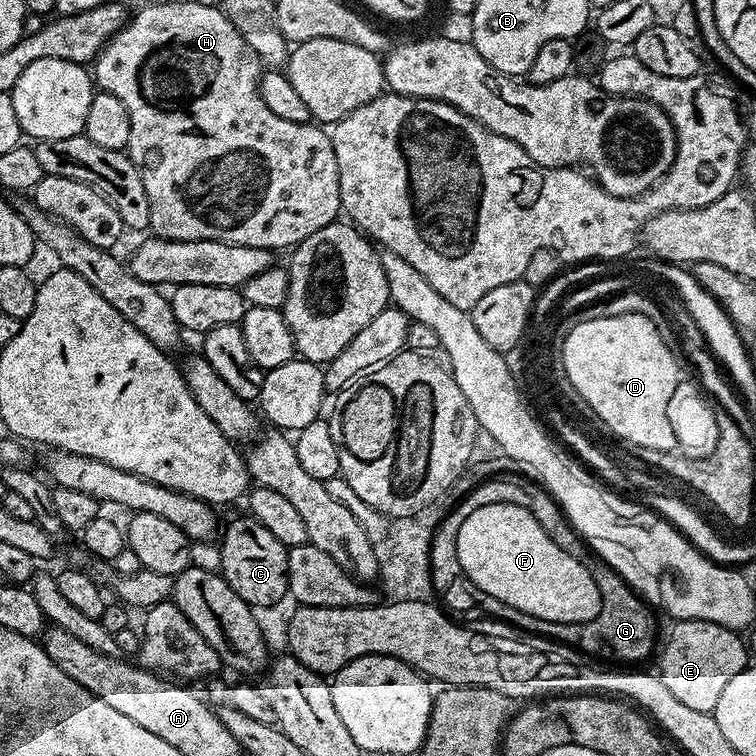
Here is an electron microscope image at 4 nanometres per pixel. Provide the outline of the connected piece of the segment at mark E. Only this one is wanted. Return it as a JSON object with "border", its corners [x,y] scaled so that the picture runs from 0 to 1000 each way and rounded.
{"border":[[[897,820],[888,827],[889,837],[884,841],[884,848],[878,852],[878,864],[873,868],[873,884],[870,893],[876,902],[881,902],[881,909],[897,929],[906,934],[914,934],[918,939],[946,943],[950,934],[950,923],[955,923],[955,913],[960,913],[960,902],[971,897],[983,884],[991,882],[989,862],[984,858],[984,852],[978,847],[975,837],[967,831],[956,831],[944,823],[933,820]]]}

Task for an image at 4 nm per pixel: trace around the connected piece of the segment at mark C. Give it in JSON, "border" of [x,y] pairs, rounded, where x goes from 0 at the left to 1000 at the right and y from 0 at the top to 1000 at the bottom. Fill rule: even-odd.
{"border":[[[321,680],[302,693],[296,704],[296,716],[291,720],[291,747],[298,770],[335,806],[354,804],[369,796],[381,782],[381,725],[347,690],[331,680]]]}

